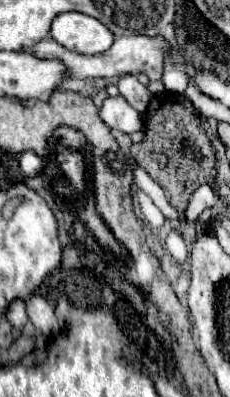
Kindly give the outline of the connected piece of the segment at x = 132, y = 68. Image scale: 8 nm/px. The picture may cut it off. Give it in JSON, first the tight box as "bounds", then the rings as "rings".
{"bounds":[31,36,173,82],"rings":[[[121,36],[115,40],[113,48],[109,48],[109,52],[103,52],[101,56],[81,56],[77,52],[69,52],[67,48],[63,48],[61,44],[57,44],[55,40],[43,40],[41,44],[37,44],[31,54],[35,54],[37,58],[61,58],[63,64],[67,64],[69,72],[67,78],[113,78],[113,76],[123,76],[123,74],[147,74],[149,80],[157,80],[161,82],[163,78],[163,64],[167,54],[171,54],[173,48],[169,44],[167,38],[163,36]]]}

